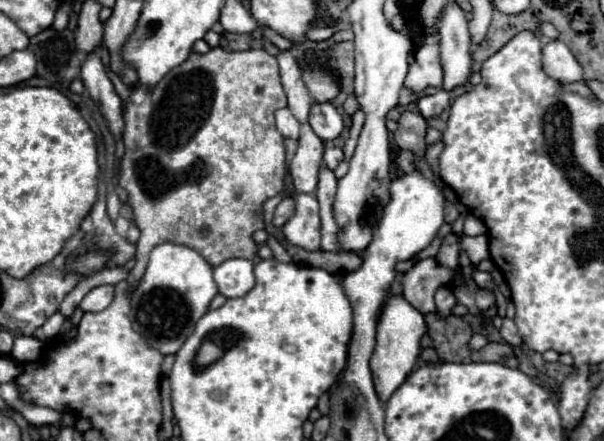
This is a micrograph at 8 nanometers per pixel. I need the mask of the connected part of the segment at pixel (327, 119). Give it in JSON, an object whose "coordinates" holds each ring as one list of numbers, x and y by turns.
{"coordinates":[[313,104,309,112,309,124,313,132,323,140,335,140,343,132,343,118,333,104]]}

